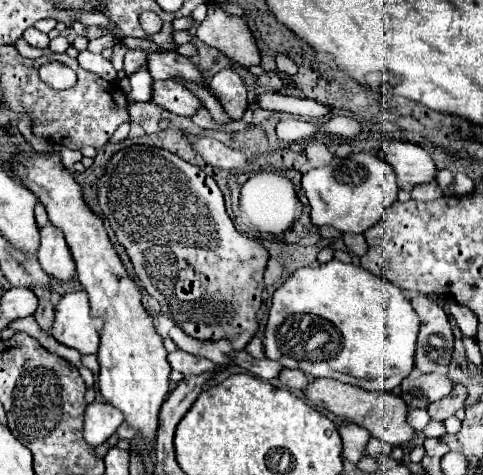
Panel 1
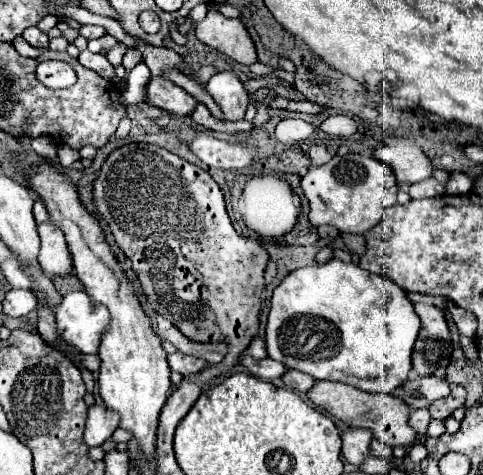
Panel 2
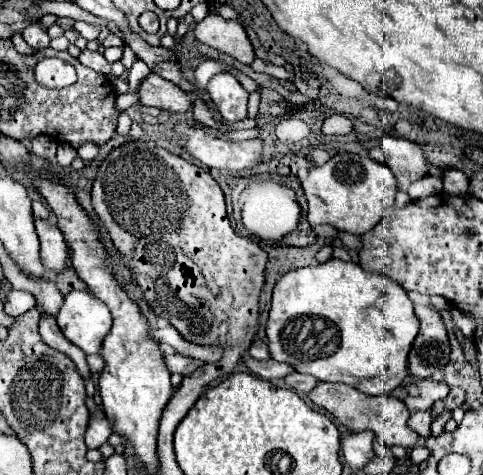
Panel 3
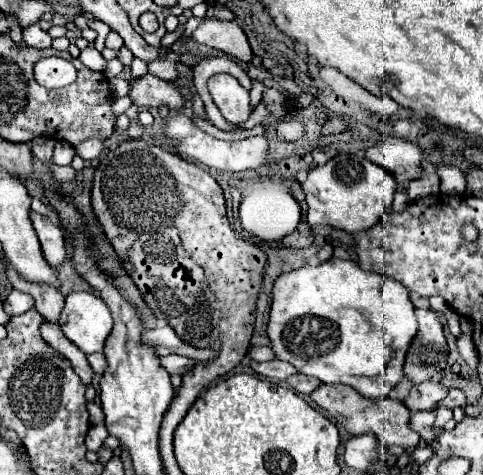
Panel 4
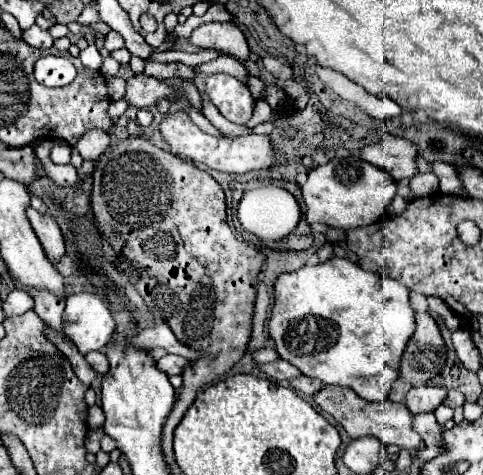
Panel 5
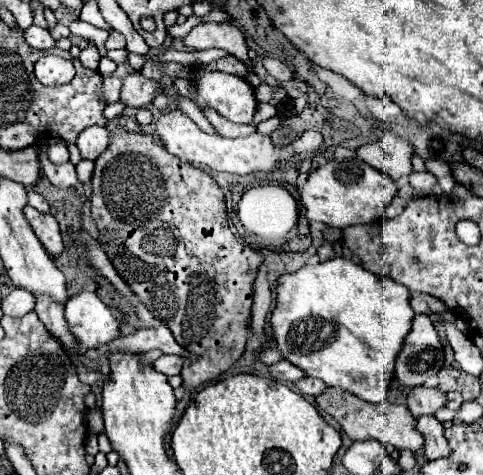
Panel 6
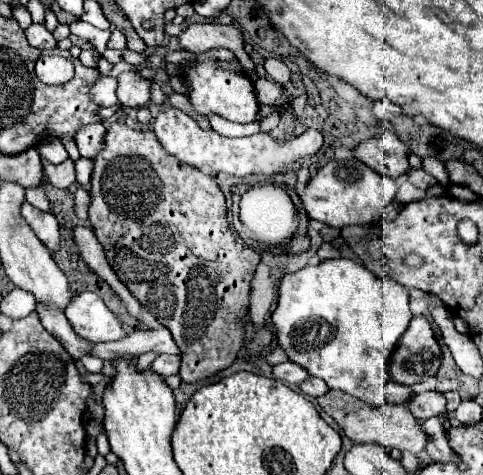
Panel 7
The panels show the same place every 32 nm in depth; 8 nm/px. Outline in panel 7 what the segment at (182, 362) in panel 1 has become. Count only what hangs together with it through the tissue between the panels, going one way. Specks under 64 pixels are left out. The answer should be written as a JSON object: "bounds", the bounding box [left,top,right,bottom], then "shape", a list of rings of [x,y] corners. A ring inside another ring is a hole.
{"bounds":[150,354,180,376],"shape":[[[160,354],[152,366],[150,366],[156,374],[162,374],[162,376],[172,376],[172,374],[178,374],[180,370],[180,356],[170,356],[170,354]]]}

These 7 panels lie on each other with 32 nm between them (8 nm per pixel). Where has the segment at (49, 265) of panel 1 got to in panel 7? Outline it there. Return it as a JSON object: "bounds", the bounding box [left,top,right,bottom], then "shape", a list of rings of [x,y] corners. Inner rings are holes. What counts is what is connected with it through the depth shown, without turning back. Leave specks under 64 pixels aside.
{"bounds":[22,202,60,252],"shape":[[[28,202],[22,204],[22,216],[34,230],[34,234],[44,242],[44,246],[50,252],[60,250],[60,230],[58,230],[58,220],[50,212],[40,212],[38,208],[30,206]]]}

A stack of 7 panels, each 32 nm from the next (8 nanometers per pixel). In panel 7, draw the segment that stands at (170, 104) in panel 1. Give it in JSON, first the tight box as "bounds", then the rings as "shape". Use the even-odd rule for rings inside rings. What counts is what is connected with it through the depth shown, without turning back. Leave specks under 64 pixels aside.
{"bounds":[118,72,152,108],"shape":[[[124,72],[118,76],[118,100],[122,106],[142,108],[150,102],[152,80],[142,78],[138,72]]]}

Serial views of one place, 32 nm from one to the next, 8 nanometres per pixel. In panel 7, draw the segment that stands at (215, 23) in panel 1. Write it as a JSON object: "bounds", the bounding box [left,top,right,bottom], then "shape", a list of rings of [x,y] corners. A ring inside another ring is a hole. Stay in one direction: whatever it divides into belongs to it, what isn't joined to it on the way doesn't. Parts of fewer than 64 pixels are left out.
{"bounds":[178,22,254,72],"shape":[[[214,22],[192,24],[184,34],[178,36],[178,40],[184,50],[194,52],[194,54],[206,52],[210,48],[226,48],[234,52],[234,56],[240,60],[240,64],[248,72],[254,68],[250,56],[244,50],[242,32],[232,24],[214,24]]]}

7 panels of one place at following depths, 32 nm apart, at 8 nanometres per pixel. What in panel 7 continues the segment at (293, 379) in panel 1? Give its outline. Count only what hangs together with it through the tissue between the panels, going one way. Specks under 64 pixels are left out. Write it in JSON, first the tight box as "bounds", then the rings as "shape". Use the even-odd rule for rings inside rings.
{"bounds":[298,378,328,398],"shape":[[[308,378],[304,380],[304,384],[298,384],[298,386],[306,396],[314,396],[314,398],[324,396],[324,392],[328,392],[328,386],[320,378]]]}

